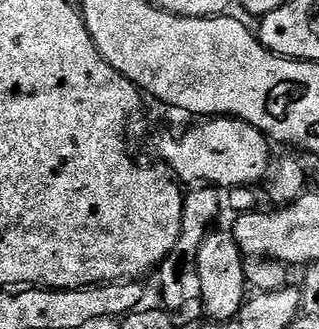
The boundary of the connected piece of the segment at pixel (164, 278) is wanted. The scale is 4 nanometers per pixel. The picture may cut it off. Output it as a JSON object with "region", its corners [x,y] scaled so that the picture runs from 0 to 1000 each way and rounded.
{"region":[[[636,562],[630,571],[596,571],[580,581],[571,605],[571,666],[564,669],[564,717],[552,726],[552,745],[539,766],[495,812],[489,842],[508,866],[505,927],[536,948],[561,948],[580,930],[618,921],[630,900],[624,769],[636,751],[643,720],[674,696],[683,647],[696,638],[696,602],[680,574]]]}

